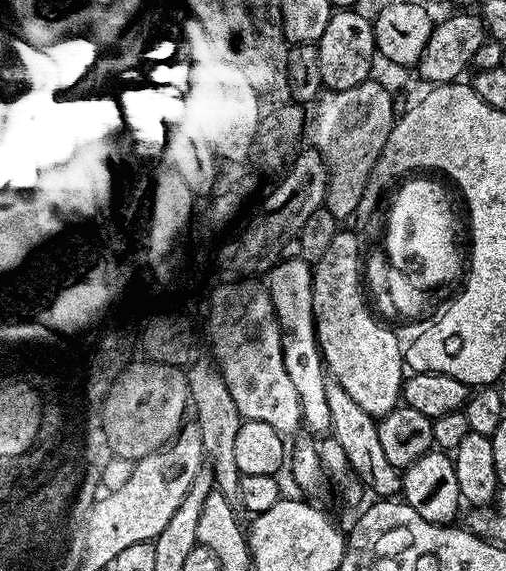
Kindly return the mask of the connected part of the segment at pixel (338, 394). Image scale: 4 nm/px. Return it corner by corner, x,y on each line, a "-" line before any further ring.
328,377
325,386
325,397
329,405
331,420
333,422
332,435
336,445
345,452
352,473
379,498
393,498
401,492
401,474
400,471
388,463
387,456
383,453
383,447
380,445
378,421
360,408
359,404
348,395
347,390
343,388
334,378

